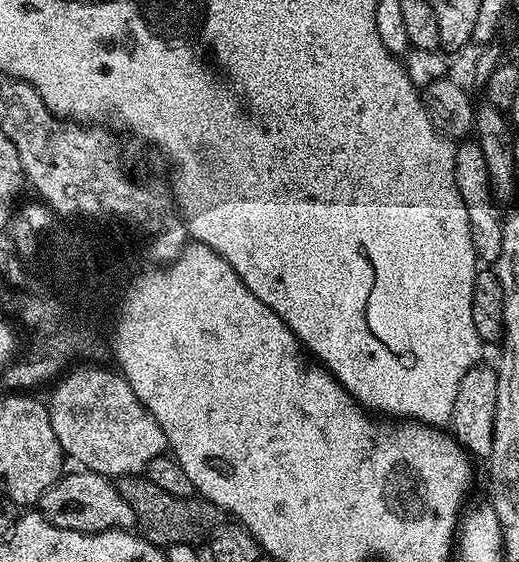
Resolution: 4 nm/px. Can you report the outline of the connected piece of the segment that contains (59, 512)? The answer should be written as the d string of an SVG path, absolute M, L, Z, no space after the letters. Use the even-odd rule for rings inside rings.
M88 470L76 471L66 471L40 498L39 511L51 526L76 532L112 532L129 530L136 525L135 510L131 510L127 498L123 498L110 477Z

